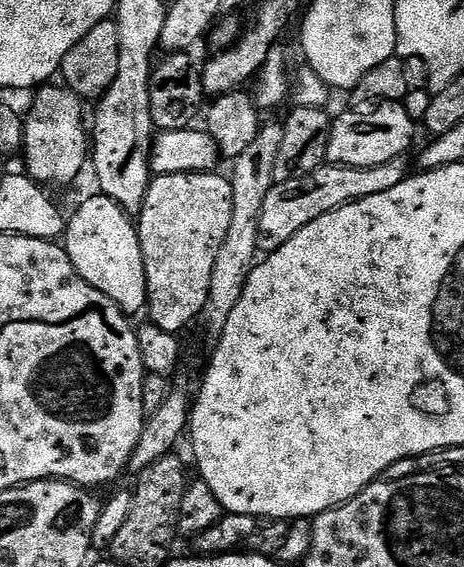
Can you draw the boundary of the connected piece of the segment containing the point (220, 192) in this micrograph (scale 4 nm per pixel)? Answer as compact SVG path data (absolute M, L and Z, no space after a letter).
M192 172L153 176L150 179L145 201L141 204L137 236L141 240L147 274L147 316L152 324L159 326L159 330L181 334L192 320L194 323L200 317L207 306L215 257L219 255L219 246L223 246L223 238L227 238L227 229L230 227L231 186L224 175L221 177L217 172Z

